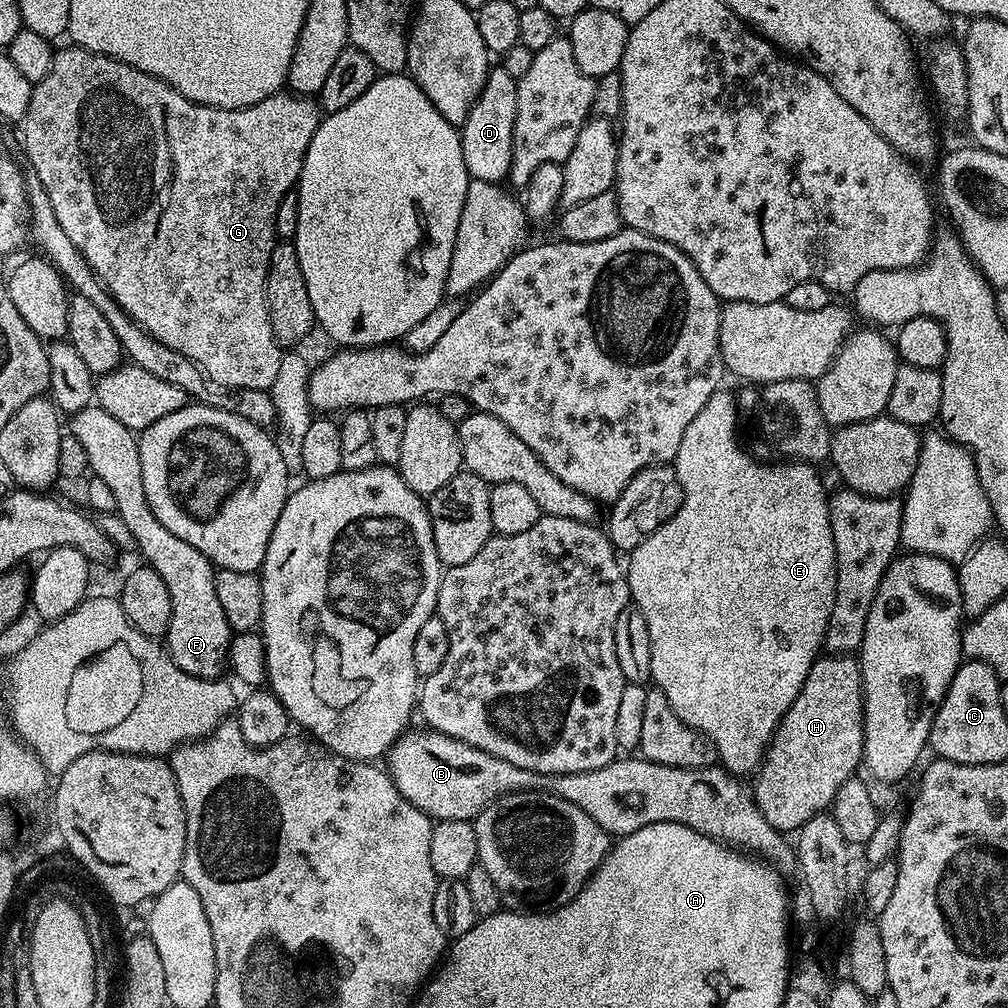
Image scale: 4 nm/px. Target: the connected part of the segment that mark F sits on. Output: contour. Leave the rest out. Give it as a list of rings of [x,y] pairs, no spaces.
[[[89,406],[80,412],[71,413],[70,420],[72,420],[70,435],[78,438],[78,442],[82,442],[82,446],[86,449],[91,475],[102,478],[102,482],[106,482],[106,487],[114,493],[115,515],[120,516],[125,530],[132,535],[137,550],[144,555],[143,563],[153,568],[158,578],[166,582],[166,590],[170,590],[170,626],[166,633],[168,657],[186,674],[203,680],[221,679],[228,668],[228,643],[232,640],[234,633],[232,627],[226,622],[226,613],[222,611],[222,606],[218,603],[218,594],[214,594],[214,578],[217,569],[206,558],[206,554],[202,554],[202,550],[194,550],[190,542],[182,542],[178,534],[170,534],[170,530],[166,530],[166,526],[162,526],[162,522],[154,518],[154,510],[150,510],[146,502],[146,488],[142,486],[142,458],[137,433],[122,426],[118,418],[106,414],[106,410],[98,406]]]

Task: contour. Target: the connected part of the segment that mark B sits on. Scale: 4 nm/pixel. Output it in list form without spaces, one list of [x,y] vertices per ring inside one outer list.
[[[423,730],[424,732],[405,731],[386,753],[386,771],[404,798],[422,810],[433,821],[438,820],[470,820],[475,821],[482,809],[492,803],[497,796],[506,796],[510,792],[549,792],[551,796],[562,798],[578,810],[586,810],[598,826],[608,833],[609,837],[619,838],[634,834],[634,830],[642,830],[651,824],[681,824],[687,828],[706,834],[711,840],[718,840],[745,854],[758,854],[759,859],[769,863],[781,874],[795,873],[798,865],[796,854],[791,843],[786,841],[785,833],[779,832],[766,818],[762,818],[762,810],[758,810],[753,793],[743,788],[741,781],[722,766],[706,768],[679,768],[666,766],[658,762],[650,762],[643,758],[636,760],[611,760],[606,766],[598,766],[598,770],[586,770],[582,774],[562,774],[551,776],[534,770],[526,770],[514,766],[514,762],[506,762],[497,756],[486,754],[486,750],[478,750],[458,738],[450,738],[441,732]]]

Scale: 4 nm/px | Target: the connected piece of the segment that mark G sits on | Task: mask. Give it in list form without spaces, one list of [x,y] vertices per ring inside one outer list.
[[[67,47],[62,49],[61,52],[59,49],[53,55],[52,65],[46,74],[46,78],[42,78],[42,82],[34,85],[32,97],[30,98],[30,106],[26,110],[22,121],[22,127],[24,127],[24,156],[28,159],[29,166],[32,167],[30,169],[31,175],[36,176],[38,182],[42,182],[42,190],[46,190],[46,198],[50,198],[50,206],[54,206],[54,214],[58,218],[58,226],[62,226],[62,230],[66,230],[70,242],[74,242],[74,246],[78,246],[78,250],[86,258],[86,262],[94,270],[96,277],[104,283],[104,289],[118,302],[118,306],[122,306],[125,314],[130,319],[136,321],[137,324],[143,326],[151,336],[158,338],[158,342],[162,342],[162,346],[170,346],[170,350],[178,350],[178,354],[186,354],[186,358],[190,358],[190,362],[197,364],[204,371],[205,376],[209,376],[215,384],[220,384],[223,388],[271,389],[274,378],[278,378],[278,362],[282,355],[282,346],[274,338],[274,330],[270,326],[270,314],[268,313],[268,303],[266,302],[266,294],[264,293],[266,290],[268,267],[270,266],[270,254],[272,253],[272,247],[278,243],[276,215],[278,214],[278,206],[282,202],[282,198],[286,198],[286,194],[293,191],[300,183],[302,162],[306,158],[306,150],[310,146],[310,138],[314,138],[314,130],[318,130],[322,119],[322,109],[319,103],[307,96],[298,96],[287,90],[281,90],[274,93],[270,98],[266,98],[254,106],[246,106],[245,108],[215,108],[214,106],[206,106],[205,104],[195,104],[190,98],[178,94],[178,90],[174,90],[166,82],[162,82],[158,78],[154,78],[134,66],[124,64],[121,60],[115,60],[114,58],[103,56],[97,52],[91,52],[85,48]]]

